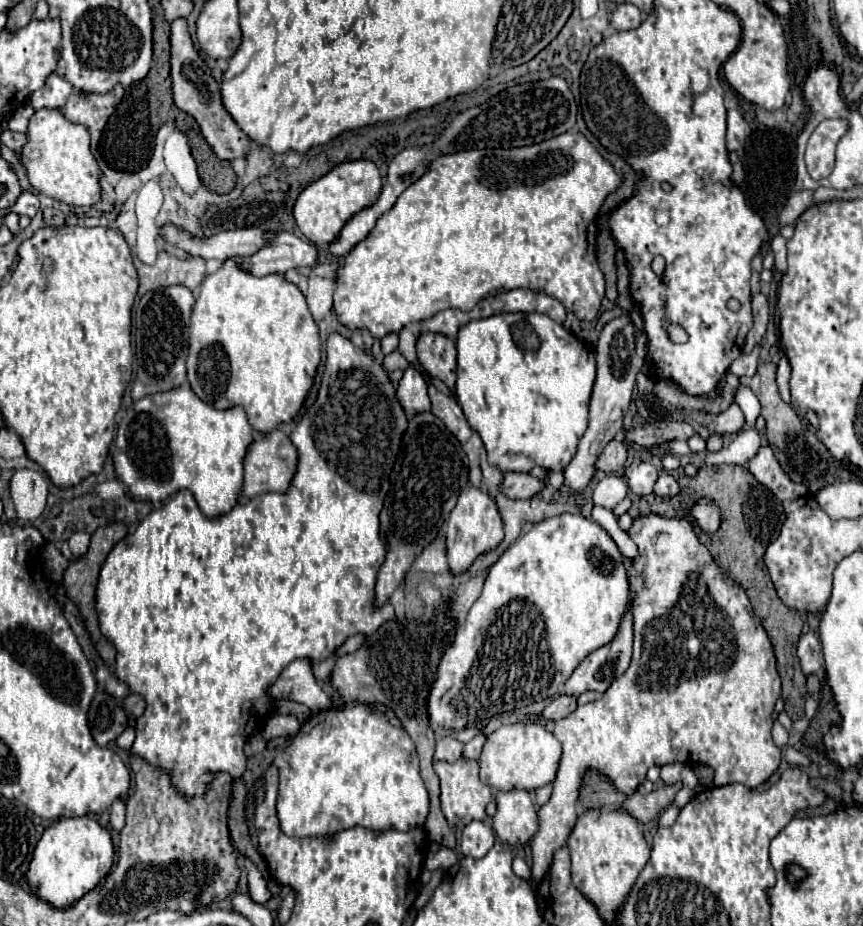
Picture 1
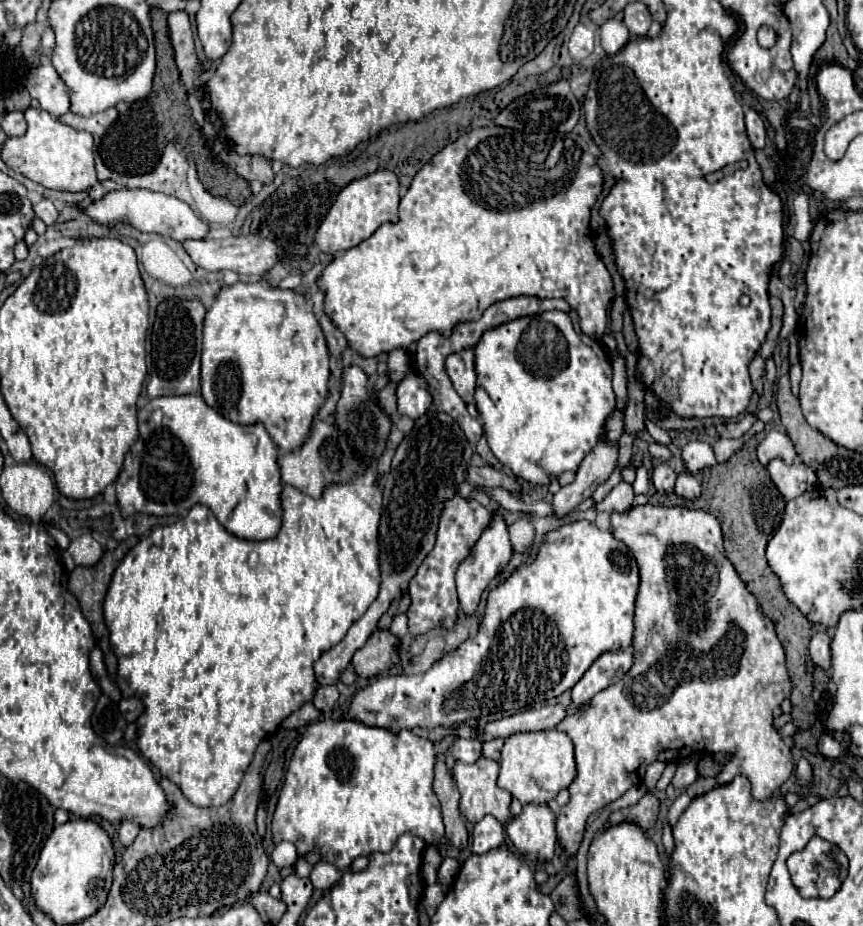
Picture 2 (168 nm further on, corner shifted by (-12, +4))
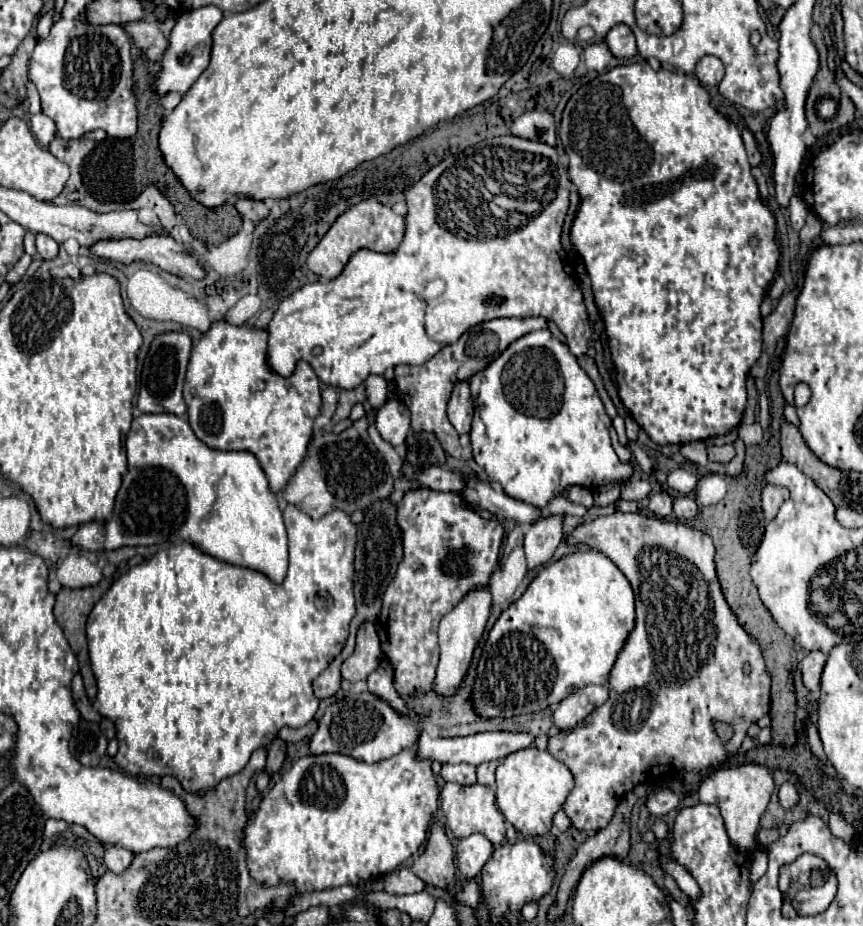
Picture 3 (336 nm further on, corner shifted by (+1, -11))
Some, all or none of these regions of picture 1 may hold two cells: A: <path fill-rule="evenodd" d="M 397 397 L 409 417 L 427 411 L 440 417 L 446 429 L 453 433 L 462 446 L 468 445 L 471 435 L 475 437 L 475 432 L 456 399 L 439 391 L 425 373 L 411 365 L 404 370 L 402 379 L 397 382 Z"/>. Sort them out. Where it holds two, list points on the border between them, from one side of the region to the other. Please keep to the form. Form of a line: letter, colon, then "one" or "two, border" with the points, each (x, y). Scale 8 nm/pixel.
A: two, border (429, 381), (427, 383), (427, 394), (430, 400), (431, 411)

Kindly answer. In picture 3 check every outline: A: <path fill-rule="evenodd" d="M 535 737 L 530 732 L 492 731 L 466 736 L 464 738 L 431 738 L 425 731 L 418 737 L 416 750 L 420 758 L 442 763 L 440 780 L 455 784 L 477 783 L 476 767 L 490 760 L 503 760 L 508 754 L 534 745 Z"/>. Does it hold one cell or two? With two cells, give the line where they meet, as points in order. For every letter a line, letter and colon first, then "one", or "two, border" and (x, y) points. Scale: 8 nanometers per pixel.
A: two, border (442, 764), (446, 762), (464, 762), (471, 763), (475, 767)

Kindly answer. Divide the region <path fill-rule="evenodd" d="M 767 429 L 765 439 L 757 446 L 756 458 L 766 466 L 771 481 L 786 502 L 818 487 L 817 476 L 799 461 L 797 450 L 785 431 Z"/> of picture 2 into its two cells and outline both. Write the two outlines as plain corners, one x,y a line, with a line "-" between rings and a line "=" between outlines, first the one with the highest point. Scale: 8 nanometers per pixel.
767,429
765,439
757,446
756,458
761,465
766,466
774,458
780,458
786,465
799,461
797,450
785,431
770,431
=
774,458
766,465
766,469
778,493
786,502
818,487
815,472
803,462
795,461
792,465
786,465
780,458

